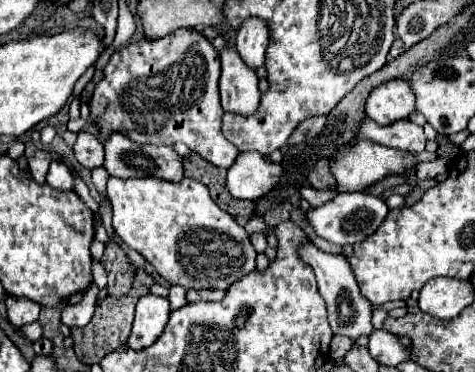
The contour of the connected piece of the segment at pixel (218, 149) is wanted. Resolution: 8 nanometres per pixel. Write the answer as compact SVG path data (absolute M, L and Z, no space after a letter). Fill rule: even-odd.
M177 28L159 40L137 40L115 50L103 68L103 80L95 86L91 98L91 118L99 128L99 142L105 142L113 132L121 132L137 144L173 146L183 142L201 158L217 168L231 168L239 150L221 132L221 104L219 104L219 52L195 28Z

